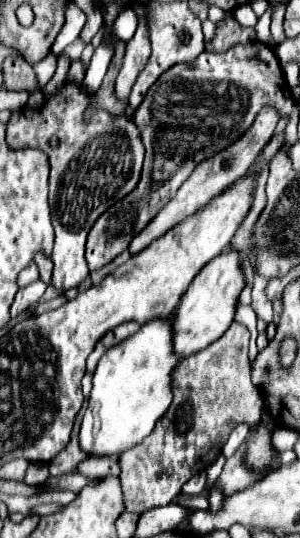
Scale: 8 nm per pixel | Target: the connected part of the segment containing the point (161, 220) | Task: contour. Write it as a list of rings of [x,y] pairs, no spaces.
[[[271,107],[261,109],[259,115],[257,115],[257,119],[255,119],[255,123],[253,123],[253,127],[251,127],[237,143],[233,143],[233,145],[227,147],[225,151],[221,151],[221,153],[217,153],[217,155],[205,159],[203,163],[199,163],[199,165],[195,167],[193,175],[179,187],[177,195],[149,221],[149,225],[147,225],[139,235],[135,235],[135,239],[133,239],[131,245],[129,245],[129,251],[131,251],[133,255],[139,253],[139,251],[145,249],[151,241],[155,241],[155,239],[161,237],[165,231],[169,231],[171,227],[175,227],[177,223],[181,223],[183,219],[187,219],[189,215],[193,215],[195,211],[199,211],[201,207],[205,207],[213,197],[221,195],[229,185],[233,185],[237,179],[241,179],[241,177],[249,171],[251,163],[253,163],[255,157],[261,153],[261,149],[267,145],[267,141],[273,137],[273,131],[275,131],[277,121],[279,121],[277,117],[279,117],[277,111],[273,111]]]

